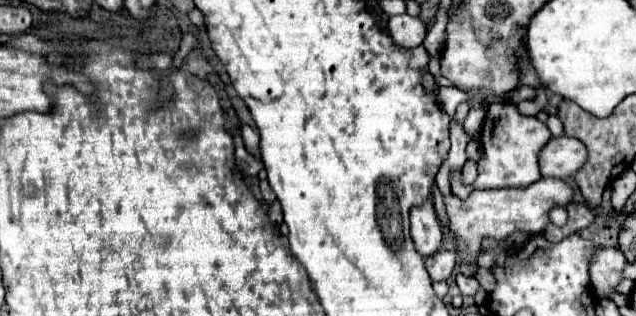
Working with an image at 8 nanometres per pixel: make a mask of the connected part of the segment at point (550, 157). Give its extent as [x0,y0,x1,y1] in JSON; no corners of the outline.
[539,137,587,179]

